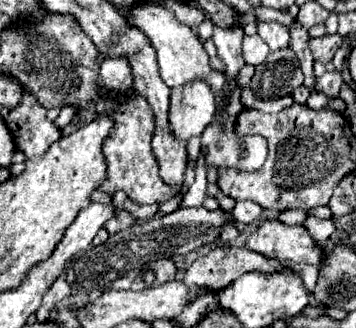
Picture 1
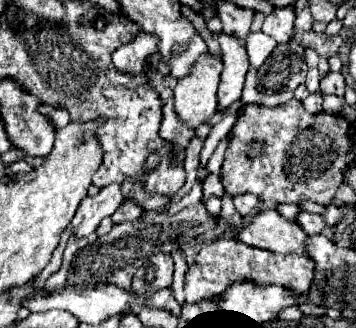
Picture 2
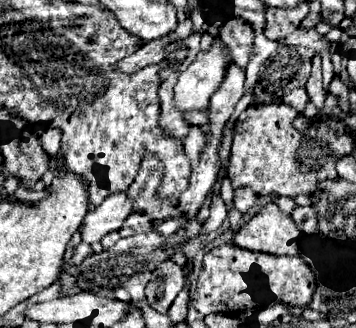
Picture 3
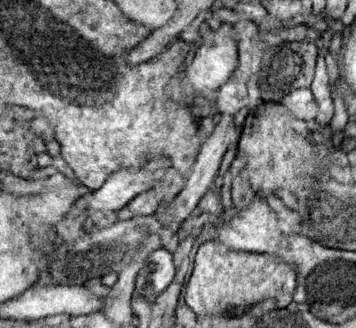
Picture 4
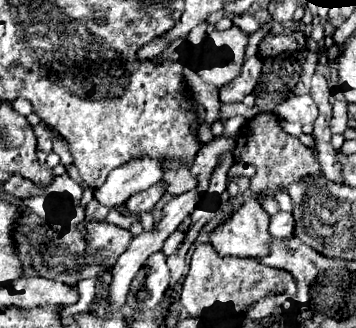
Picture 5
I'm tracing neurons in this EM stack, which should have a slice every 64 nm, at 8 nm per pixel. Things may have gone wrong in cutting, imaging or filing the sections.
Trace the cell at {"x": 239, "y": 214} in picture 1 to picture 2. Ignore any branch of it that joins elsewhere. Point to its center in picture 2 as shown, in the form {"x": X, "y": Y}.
{"x": 245, "y": 203}

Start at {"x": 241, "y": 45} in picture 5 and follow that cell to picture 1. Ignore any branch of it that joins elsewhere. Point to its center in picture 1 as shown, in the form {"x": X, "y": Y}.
{"x": 193, "y": 106}

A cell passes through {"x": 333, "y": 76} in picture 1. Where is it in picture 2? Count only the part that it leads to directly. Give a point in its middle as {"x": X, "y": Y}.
{"x": 334, "y": 83}

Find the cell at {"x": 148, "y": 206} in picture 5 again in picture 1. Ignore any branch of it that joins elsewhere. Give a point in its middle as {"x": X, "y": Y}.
{"x": 121, "y": 221}

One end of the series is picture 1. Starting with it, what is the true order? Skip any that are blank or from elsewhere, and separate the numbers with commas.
1, 2, 3, 4, 5

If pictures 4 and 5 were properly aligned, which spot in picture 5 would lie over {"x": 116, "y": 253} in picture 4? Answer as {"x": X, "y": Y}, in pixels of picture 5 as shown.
{"x": 111, "y": 255}

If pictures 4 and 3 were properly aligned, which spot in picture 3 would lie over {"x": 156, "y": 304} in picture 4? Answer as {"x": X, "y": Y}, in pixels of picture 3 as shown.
{"x": 168, "y": 316}

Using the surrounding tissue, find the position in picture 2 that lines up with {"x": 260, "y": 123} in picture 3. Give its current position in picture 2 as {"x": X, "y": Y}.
{"x": 259, "y": 122}

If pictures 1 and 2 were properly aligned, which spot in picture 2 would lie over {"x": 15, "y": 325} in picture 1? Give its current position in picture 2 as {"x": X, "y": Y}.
{"x": 15, "y": 316}

